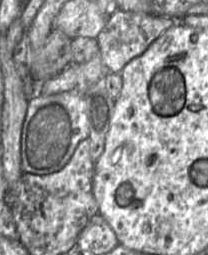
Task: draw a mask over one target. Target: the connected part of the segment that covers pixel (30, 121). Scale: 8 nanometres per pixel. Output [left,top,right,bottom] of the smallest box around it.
[21,91,89,175]

